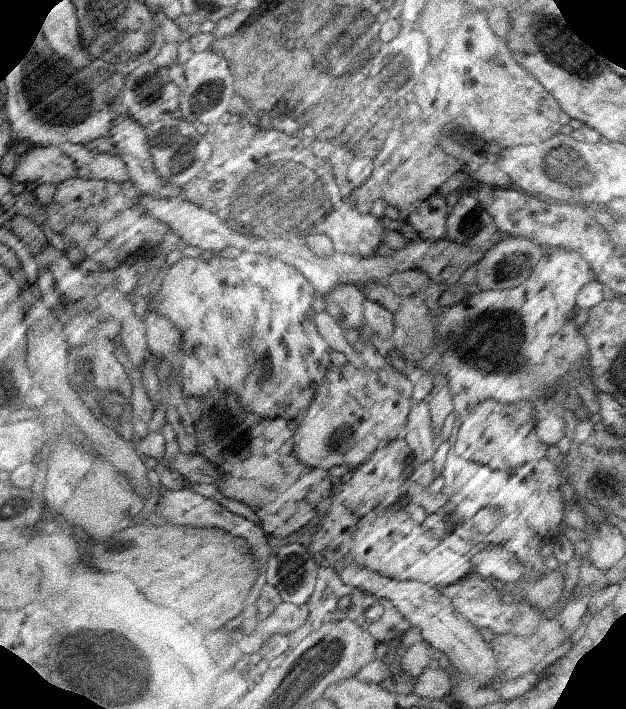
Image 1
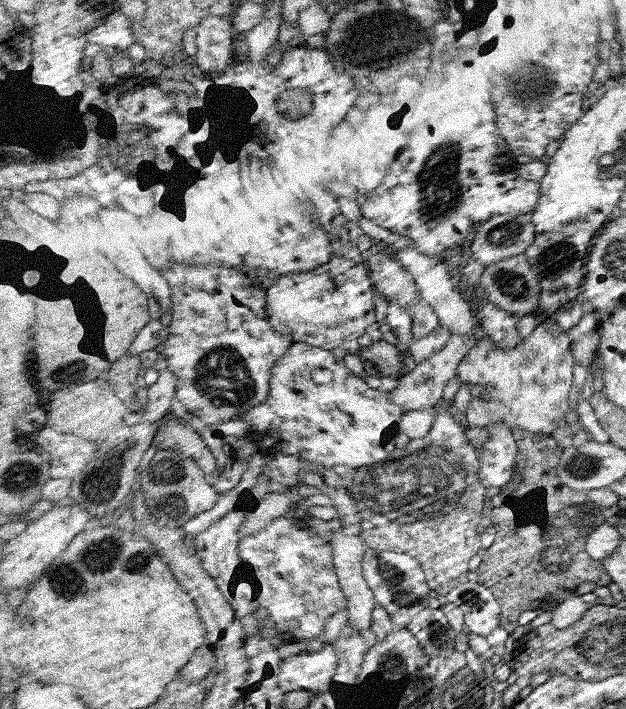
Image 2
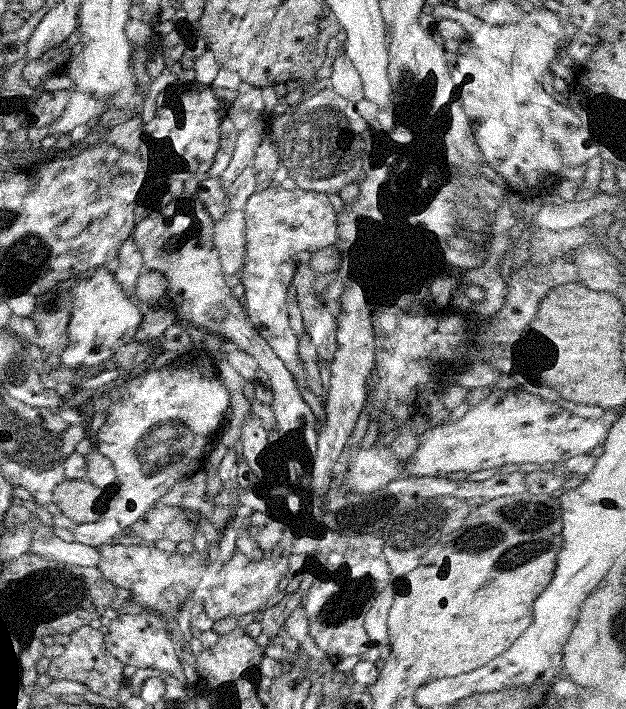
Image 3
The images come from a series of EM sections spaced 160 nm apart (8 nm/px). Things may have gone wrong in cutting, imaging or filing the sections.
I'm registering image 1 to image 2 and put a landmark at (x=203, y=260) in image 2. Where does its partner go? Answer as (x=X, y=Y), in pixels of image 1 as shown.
(x=301, y=526)

